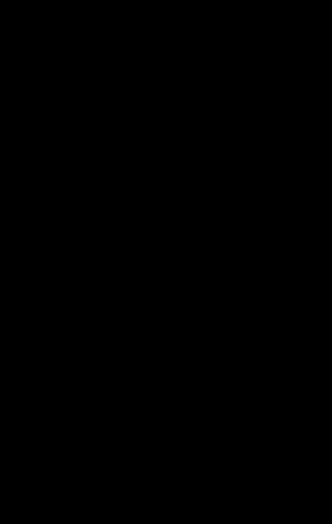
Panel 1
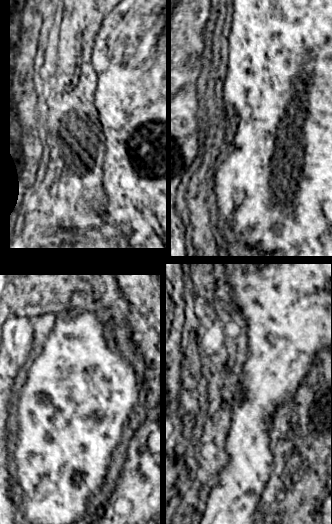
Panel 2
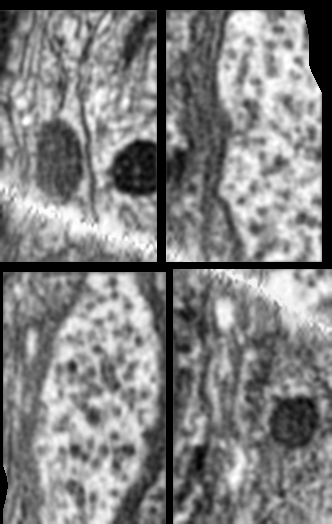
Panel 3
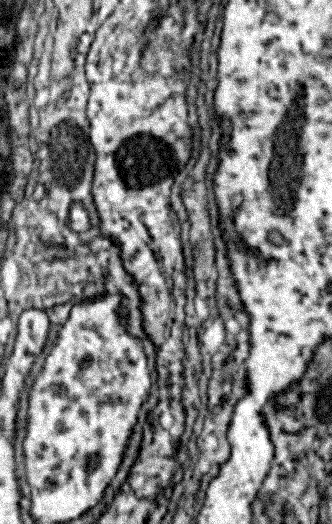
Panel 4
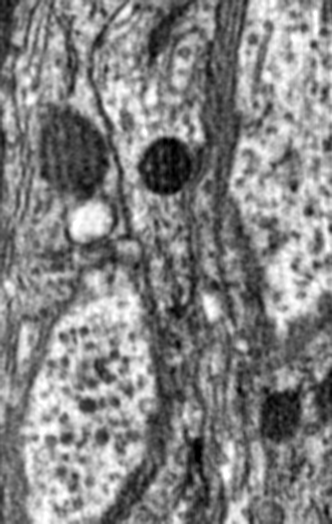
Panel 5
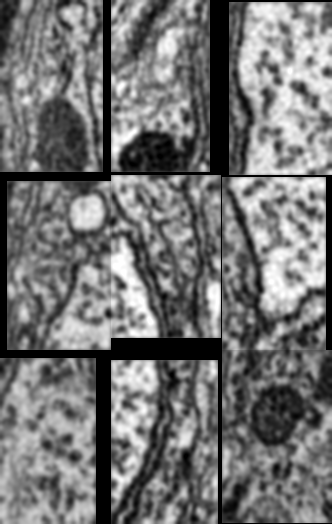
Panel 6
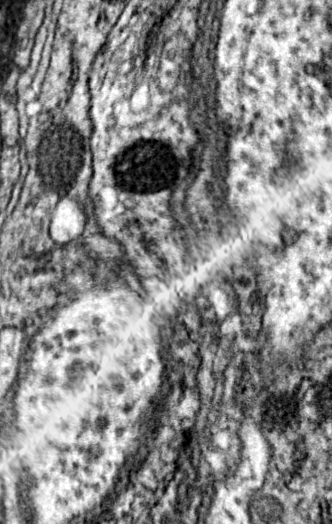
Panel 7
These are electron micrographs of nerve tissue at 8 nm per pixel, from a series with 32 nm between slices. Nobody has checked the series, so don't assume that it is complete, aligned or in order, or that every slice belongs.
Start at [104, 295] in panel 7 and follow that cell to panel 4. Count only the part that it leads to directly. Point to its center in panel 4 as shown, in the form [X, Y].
[90, 398]

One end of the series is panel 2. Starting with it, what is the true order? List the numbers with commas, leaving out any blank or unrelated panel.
2, 4, 7, 5, 3, 6

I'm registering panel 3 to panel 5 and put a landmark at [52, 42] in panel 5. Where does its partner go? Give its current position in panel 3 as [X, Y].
[45, 65]

